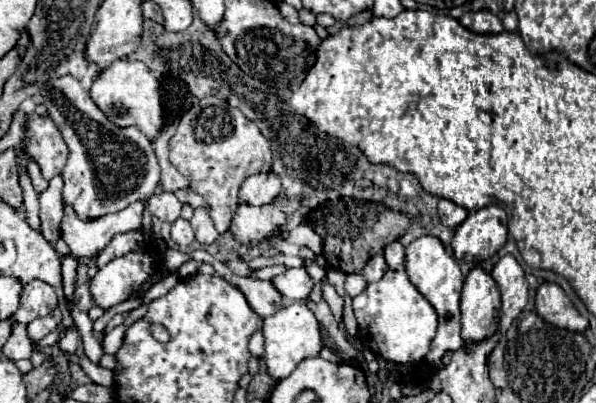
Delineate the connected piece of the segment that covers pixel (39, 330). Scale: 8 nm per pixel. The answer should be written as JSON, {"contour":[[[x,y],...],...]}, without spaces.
{"contour":[[[54,309],[50,315],[46,317],[38,317],[32,323],[28,323],[28,337],[32,341],[40,341],[44,335],[48,335],[50,331],[54,331],[62,321],[62,313],[60,309]]]}

